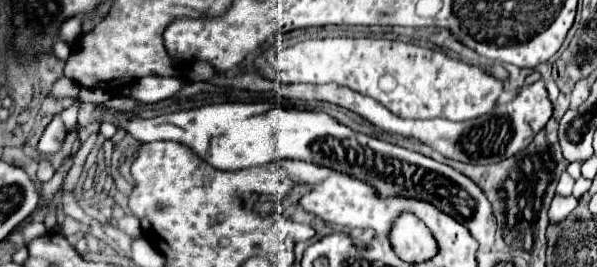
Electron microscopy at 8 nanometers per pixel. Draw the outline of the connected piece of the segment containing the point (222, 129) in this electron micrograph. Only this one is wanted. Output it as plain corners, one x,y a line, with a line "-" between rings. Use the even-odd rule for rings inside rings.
262,102
256,103
220,103
220,105
204,105
198,109
190,111
178,111
170,115
160,115
154,119
130,119
126,121
124,117
118,115
120,125
136,137
140,143
150,143
150,141
178,141
186,147
192,149
200,159
204,159
208,165
222,169
222,171
238,171
238,169
248,169
256,165
268,165
280,159
300,159
308,163
316,163
322,167
332,167
334,171
344,171
356,179
364,179
364,183
376,187
376,195
380,199
386,197
412,197
412,199
426,199
446,215
454,217
460,221
472,237
480,245
492,245
494,243
494,233
496,233
496,219
492,215
492,207
484,193
464,175
460,175
456,169
438,163
434,159
428,159
420,153
402,149
398,145
386,143
382,139
374,139
362,133
356,133
344,125
340,125
336,119
332,119
326,113
320,111
301,110
289,107
280,109
280,107

